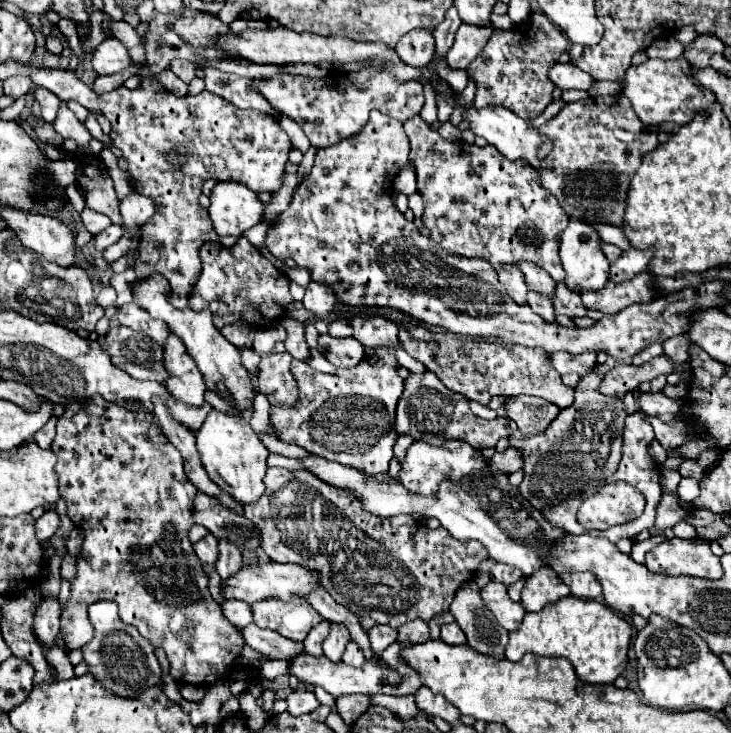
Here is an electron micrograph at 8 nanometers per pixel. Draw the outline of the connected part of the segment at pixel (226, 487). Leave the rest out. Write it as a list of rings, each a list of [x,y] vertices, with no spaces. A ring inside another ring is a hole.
[[[217,384],[217,394],[235,410],[235,414],[211,410],[207,414],[207,420],[203,422],[203,428],[195,432],[197,436],[197,450],[201,456],[201,462],[209,474],[209,478],[229,496],[233,496],[241,504],[251,504],[259,500],[259,496],[265,492],[263,476],[267,472],[267,456],[269,450],[261,444],[249,422],[241,416],[241,410],[235,406],[231,394],[223,384]]]

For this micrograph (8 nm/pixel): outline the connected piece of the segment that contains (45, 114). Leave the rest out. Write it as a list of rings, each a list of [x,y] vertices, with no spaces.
[[[37,88],[35,90],[35,98],[41,104],[41,118],[45,122],[55,122],[55,116],[57,116],[59,104],[61,104],[61,98],[55,96],[53,92],[45,90],[45,88]]]

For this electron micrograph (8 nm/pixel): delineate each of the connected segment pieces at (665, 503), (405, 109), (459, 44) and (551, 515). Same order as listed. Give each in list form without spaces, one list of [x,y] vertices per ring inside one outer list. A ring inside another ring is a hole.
[[[665,492],[661,498],[661,504],[657,508],[657,520],[655,526],[665,530],[669,526],[675,526],[677,522],[687,522],[691,518],[691,512],[679,506],[679,498],[675,492]]]
[[[372,67],[351,72],[346,78],[341,74],[337,74],[337,78],[333,76],[305,78],[297,74],[277,72],[271,78],[253,80],[251,90],[263,94],[267,100],[271,100],[271,106],[275,110],[295,120],[305,132],[305,136],[309,138],[313,148],[327,148],[347,136],[353,136],[363,128],[363,124],[367,124],[369,112],[373,108],[383,114],[389,114],[391,118],[405,122],[411,116],[419,114],[425,102],[423,86],[415,84],[415,80],[407,80],[399,84],[395,76],[387,76],[387,72],[375,72],[375,68]],[[355,84],[359,84],[359,88]]]
[[[461,24],[455,42],[447,52],[447,64],[451,68],[467,68],[471,60],[475,60],[475,56],[483,50],[493,32],[495,28],[475,28],[471,24]]]
[[[573,498],[567,500],[563,504],[555,504],[551,508],[543,510],[543,516],[553,524],[559,526],[563,530],[567,530],[569,534],[585,534],[587,530],[581,528],[581,524],[577,522],[577,510],[581,506],[581,498]]]

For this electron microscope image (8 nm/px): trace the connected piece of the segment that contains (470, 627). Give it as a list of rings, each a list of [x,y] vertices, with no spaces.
[[[463,582],[457,590],[457,606],[450,605],[449,611],[461,630],[467,636],[467,644],[481,654],[491,654],[503,658],[505,646],[509,642],[507,630],[499,626],[495,616],[487,612],[483,598],[479,596],[481,588],[477,582]]]

